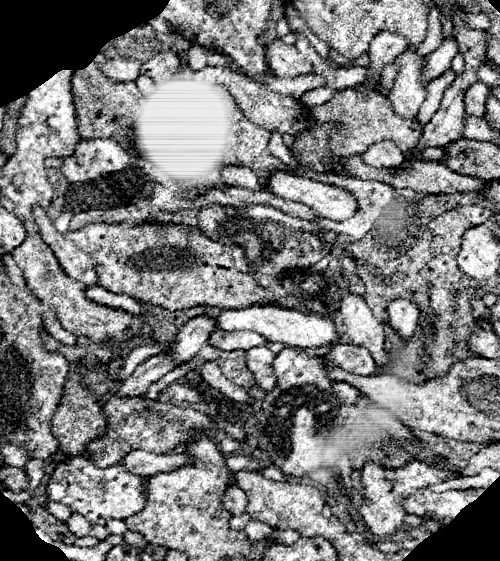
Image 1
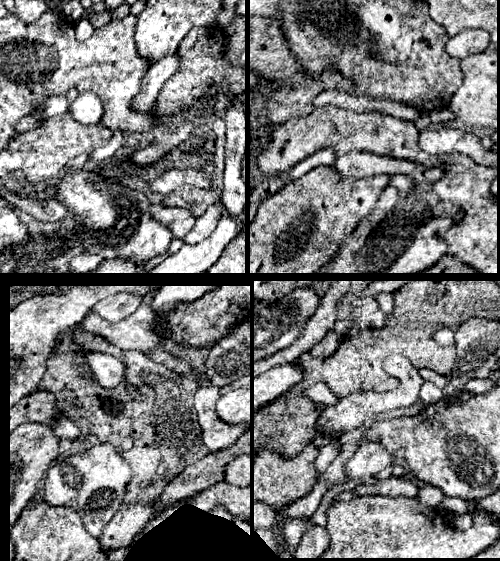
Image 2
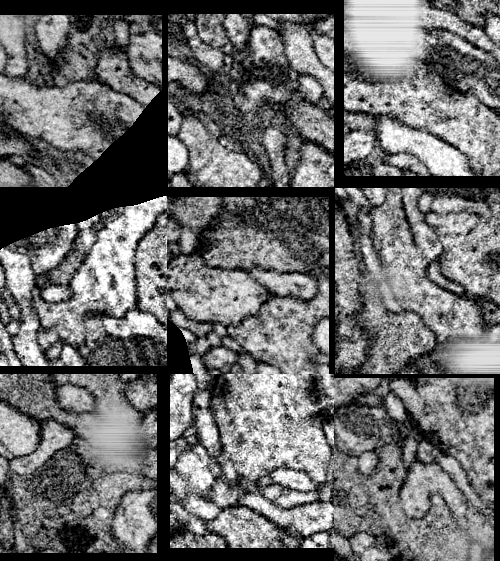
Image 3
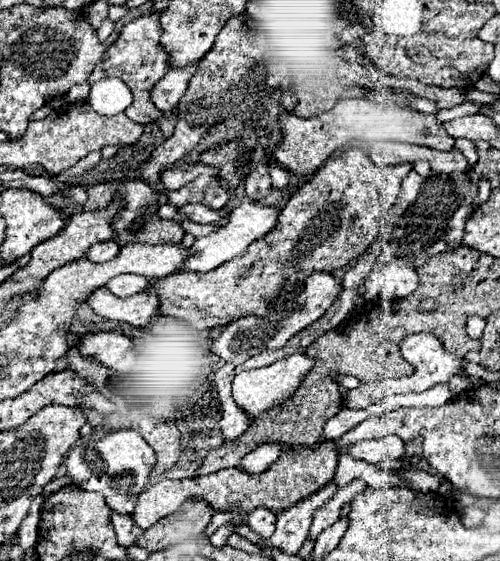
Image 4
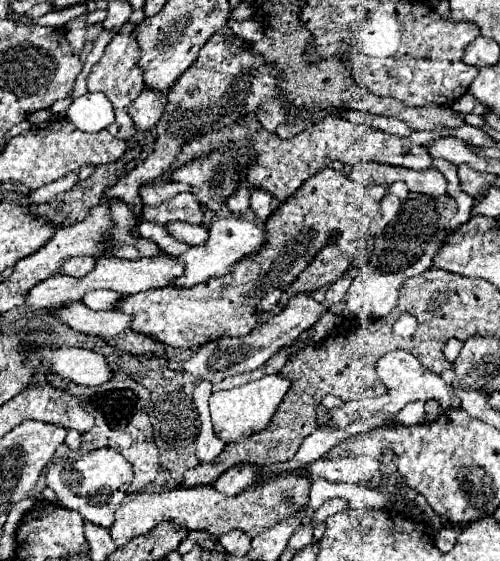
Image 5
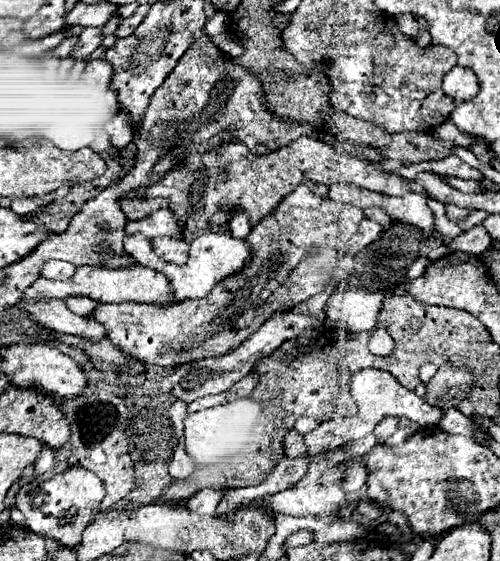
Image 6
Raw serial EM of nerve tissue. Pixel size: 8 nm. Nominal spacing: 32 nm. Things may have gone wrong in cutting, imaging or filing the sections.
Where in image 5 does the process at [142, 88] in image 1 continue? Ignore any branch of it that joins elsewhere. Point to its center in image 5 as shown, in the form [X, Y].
[454, 347]

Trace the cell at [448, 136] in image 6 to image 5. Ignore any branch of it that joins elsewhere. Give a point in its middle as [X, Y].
[465, 105]

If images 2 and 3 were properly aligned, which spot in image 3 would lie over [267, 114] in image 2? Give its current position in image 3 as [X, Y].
[431, 347]

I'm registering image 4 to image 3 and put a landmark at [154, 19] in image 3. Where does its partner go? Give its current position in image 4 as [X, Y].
[85, 447]

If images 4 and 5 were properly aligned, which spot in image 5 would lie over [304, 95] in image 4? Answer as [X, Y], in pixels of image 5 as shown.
[285, 113]

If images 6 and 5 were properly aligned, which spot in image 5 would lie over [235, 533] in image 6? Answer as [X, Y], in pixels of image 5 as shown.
[266, 510]

